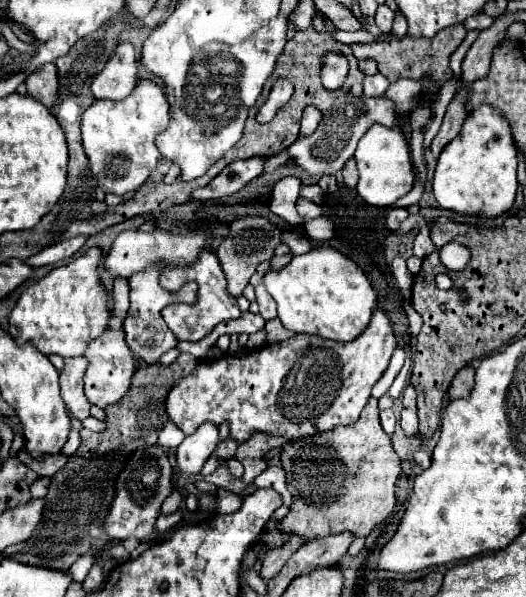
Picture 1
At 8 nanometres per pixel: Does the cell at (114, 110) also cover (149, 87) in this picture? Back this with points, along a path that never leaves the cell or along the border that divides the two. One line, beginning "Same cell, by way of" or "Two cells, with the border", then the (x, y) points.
Same cell, by way of (141, 123)

